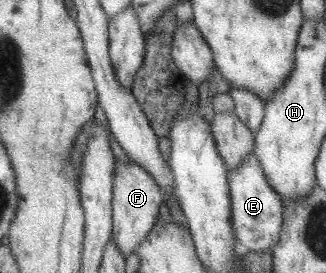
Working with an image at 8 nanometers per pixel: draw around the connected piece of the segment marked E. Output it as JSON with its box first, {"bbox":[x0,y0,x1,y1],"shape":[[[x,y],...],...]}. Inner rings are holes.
{"bbox":[228,149,283,253],"shape":[[[255,149],[238,168],[231,170],[228,180],[231,221],[239,247],[248,253],[265,253],[280,240],[283,227],[283,203],[279,193],[275,191],[271,182],[268,182],[267,176],[256,158]]]}

